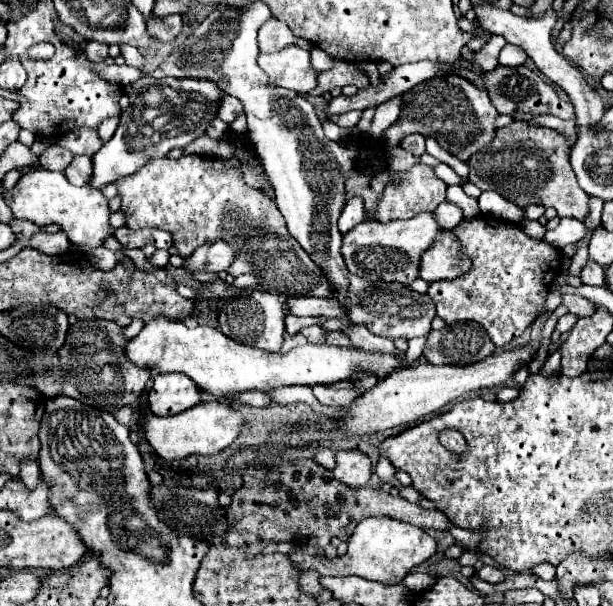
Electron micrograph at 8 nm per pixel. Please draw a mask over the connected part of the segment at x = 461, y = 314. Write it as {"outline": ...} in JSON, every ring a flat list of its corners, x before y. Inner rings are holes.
{"outline":[[475,217,471,221,461,221,453,233,457,235,457,239,461,241,463,253,467,253,473,259,473,267,469,273,451,279,451,281,437,281,431,283,427,295,435,301,437,305,437,315,445,321,445,323,455,323,455,321,477,321,485,327,485,331,489,333,491,341,497,347,507,345,513,337,519,337,533,321,535,317,541,313,541,305,547,297,549,285,553,283,553,279,559,275,561,271,561,251,551,247,545,241,539,239,531,239,529,235,525,235,519,225,497,219,497,217]]}

